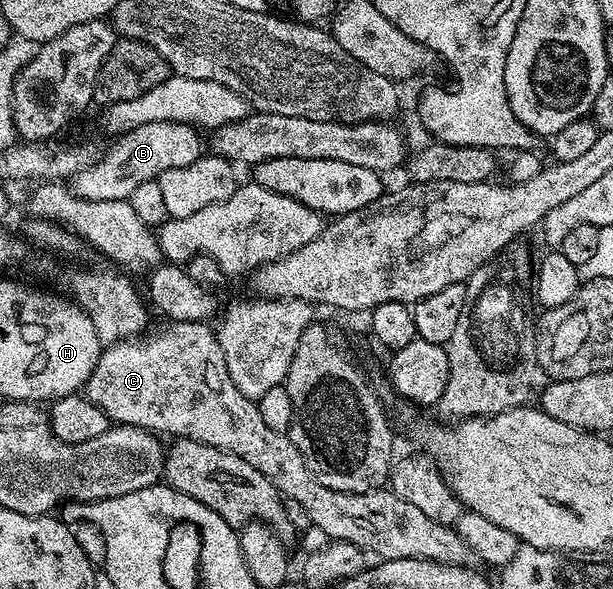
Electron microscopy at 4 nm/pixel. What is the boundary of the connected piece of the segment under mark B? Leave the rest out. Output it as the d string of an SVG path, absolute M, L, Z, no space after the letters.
M144 123L121 134L115 141L118 142L103 157L101 154L69 178L69 188L77 197L93 201L125 201L140 183L157 181L164 171L172 167L186 167L204 155L203 134L194 126L184 123Z

